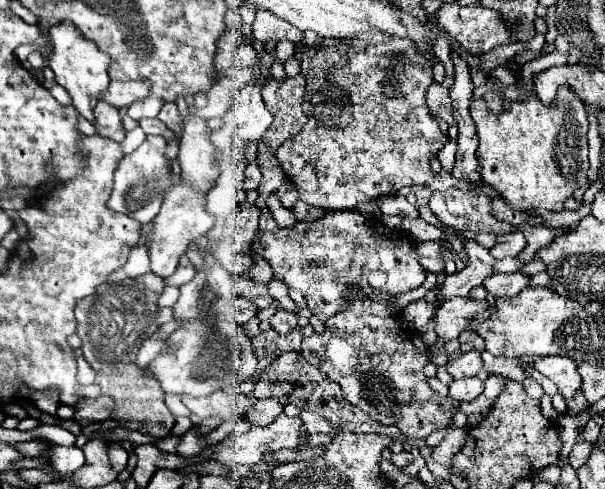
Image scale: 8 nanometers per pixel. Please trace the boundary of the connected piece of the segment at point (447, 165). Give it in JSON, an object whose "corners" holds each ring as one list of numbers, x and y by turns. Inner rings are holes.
{"corners":[[453,141,447,142,447,144,439,151,438,159,441,167,447,172,451,172,455,163,455,154,457,151,457,143]]}

